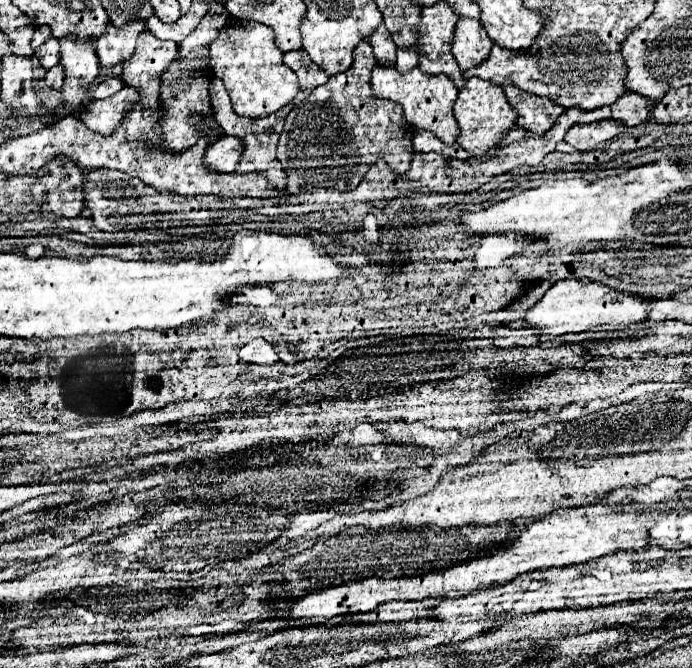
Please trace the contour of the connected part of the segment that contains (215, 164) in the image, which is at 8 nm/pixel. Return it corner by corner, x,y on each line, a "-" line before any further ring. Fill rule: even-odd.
222,135
216,143
212,143
206,149
204,167
214,173
232,173
240,157
242,157
242,149
238,147
238,139
230,139
228,135

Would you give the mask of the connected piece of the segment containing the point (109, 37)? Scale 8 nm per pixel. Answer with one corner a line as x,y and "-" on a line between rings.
132,21
124,27
108,25
106,35
102,35
102,39
96,39
96,43
94,43
100,65
110,69
110,67
130,59
136,49
136,37
142,31
146,31
144,21

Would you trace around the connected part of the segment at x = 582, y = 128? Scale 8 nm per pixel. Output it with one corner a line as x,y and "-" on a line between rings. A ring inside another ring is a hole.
602,119
588,125
572,125
572,129
566,133
564,141
570,143
576,151
588,151
596,147
598,143
606,143
610,139
616,139
626,131
626,125
622,121
614,119

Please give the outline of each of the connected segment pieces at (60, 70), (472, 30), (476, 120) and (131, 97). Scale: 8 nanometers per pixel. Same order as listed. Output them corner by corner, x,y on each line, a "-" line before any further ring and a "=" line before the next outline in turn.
62,65
52,67
50,71
46,72
44,81
46,87
50,87
50,89
60,89
60,87
62,87
62,81
64,81
64,67
62,67
=
460,19
454,43
452,43
452,55
456,57
462,71
468,71
482,61
488,59
492,49
492,39
488,37
486,29
480,25
480,21
474,19
=
472,77
466,81
464,89
460,91
456,103
454,103
454,117
460,127
458,143
472,155
472,157
486,157
490,149
498,147
500,139
516,125
518,113
514,113
514,107
508,103
502,87
494,87
494,83
486,83
478,77
=
124,87
118,95
112,95
110,99
92,101
90,111
82,115
82,123
100,135
112,135
120,121
132,111
132,107
140,101
140,93
134,87

